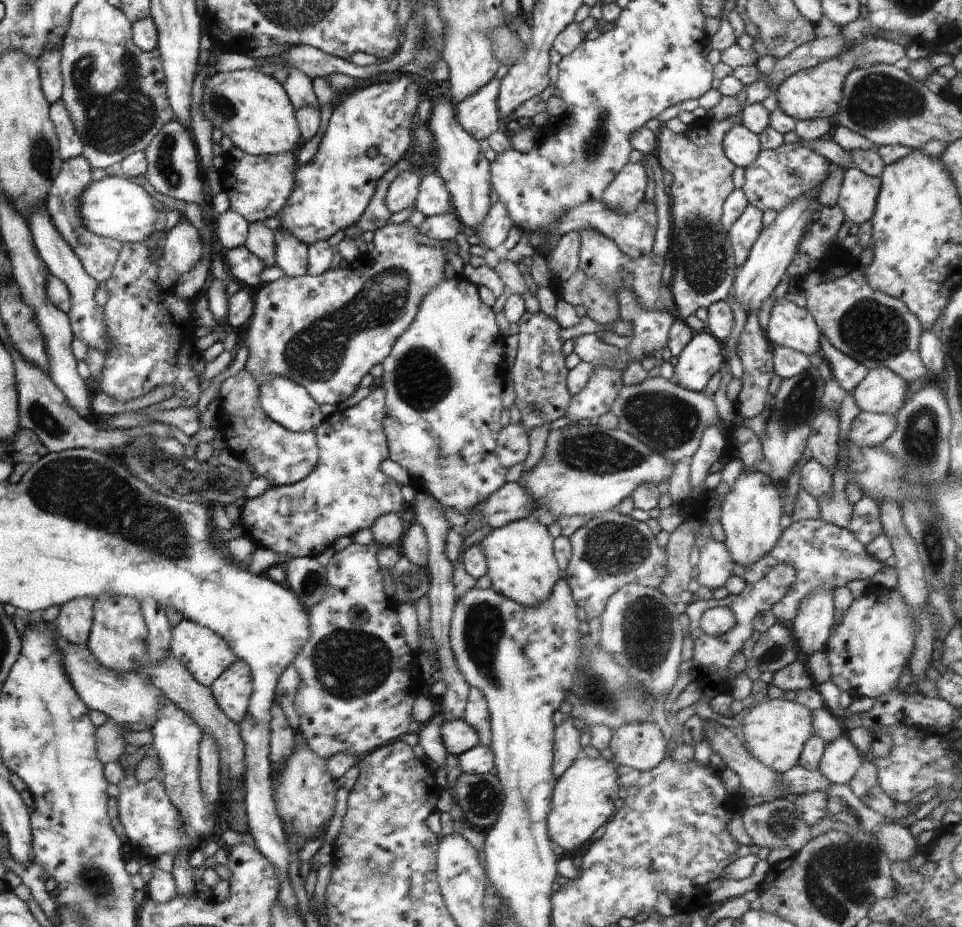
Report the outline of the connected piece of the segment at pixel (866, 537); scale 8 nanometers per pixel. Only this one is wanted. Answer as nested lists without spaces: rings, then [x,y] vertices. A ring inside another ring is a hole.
[[[863,496],[853,506],[852,519],[847,530],[864,547],[875,540],[883,532],[879,504],[872,498]]]

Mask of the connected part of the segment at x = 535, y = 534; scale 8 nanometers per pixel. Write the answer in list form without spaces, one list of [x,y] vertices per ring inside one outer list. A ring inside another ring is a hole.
[[[532,518],[529,519],[521,519],[520,521],[515,521],[509,524],[506,524],[503,528],[500,529],[492,529],[491,532],[483,537],[477,538],[480,540],[480,544],[482,546],[485,560],[487,563],[487,574],[490,577],[490,580],[492,581],[492,589],[501,596],[504,596],[505,598],[508,598],[509,600],[512,600],[513,602],[516,602],[517,604],[520,604],[524,607],[537,607],[541,603],[544,603],[552,594],[553,589],[555,588],[555,585],[562,579],[561,574],[562,572],[559,570],[554,552],[553,552],[553,540],[554,538],[550,536],[549,532],[547,531],[547,528],[545,526],[542,526],[538,521],[535,521]]]

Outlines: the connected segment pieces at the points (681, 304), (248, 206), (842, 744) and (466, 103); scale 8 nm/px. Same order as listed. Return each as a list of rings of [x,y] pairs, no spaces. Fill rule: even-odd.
[[[741,112],[733,118],[717,122],[705,116],[696,119],[688,132],[683,136],[671,132],[664,124],[657,135],[656,156],[660,160],[662,169],[672,173],[674,180],[670,187],[672,192],[672,236],[670,240],[677,240],[678,250],[672,252],[673,278],[670,284],[671,294],[675,305],[675,317],[686,320],[701,307],[708,309],[712,304],[726,300],[729,289],[733,287],[735,273],[735,259],[726,230],[721,224],[724,200],[733,192],[732,173],[735,167],[725,158],[722,140],[726,132],[735,125],[741,125]]]
[[[232,146],[223,154],[225,165],[222,172],[223,192],[230,199],[230,209],[242,216],[250,225],[266,218],[276,217],[292,193],[294,172],[298,168],[296,153],[280,155],[248,155]]]
[[[845,733],[838,741],[832,742],[826,746],[818,769],[832,785],[843,785],[850,783],[850,780],[854,778],[862,764],[862,754],[852,744]]]
[[[492,78],[472,95],[453,104],[457,122],[476,141],[484,144],[490,134],[499,131],[497,101],[500,82]]]

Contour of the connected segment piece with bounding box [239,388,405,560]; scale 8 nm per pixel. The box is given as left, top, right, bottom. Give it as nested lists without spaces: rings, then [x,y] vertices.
[[[378,388],[356,406],[324,417],[322,425],[312,431],[317,441],[319,456],[310,475],[292,485],[270,487],[257,498],[246,498],[239,510],[239,524],[247,533],[246,536],[256,546],[287,555],[289,560],[313,557],[331,547],[338,538],[352,538],[361,530],[372,529],[376,520],[383,515],[401,514],[405,503],[401,494],[402,486],[381,470],[382,462],[389,458],[389,449],[383,432],[383,424],[387,418],[385,409],[385,393],[383,389]]]

